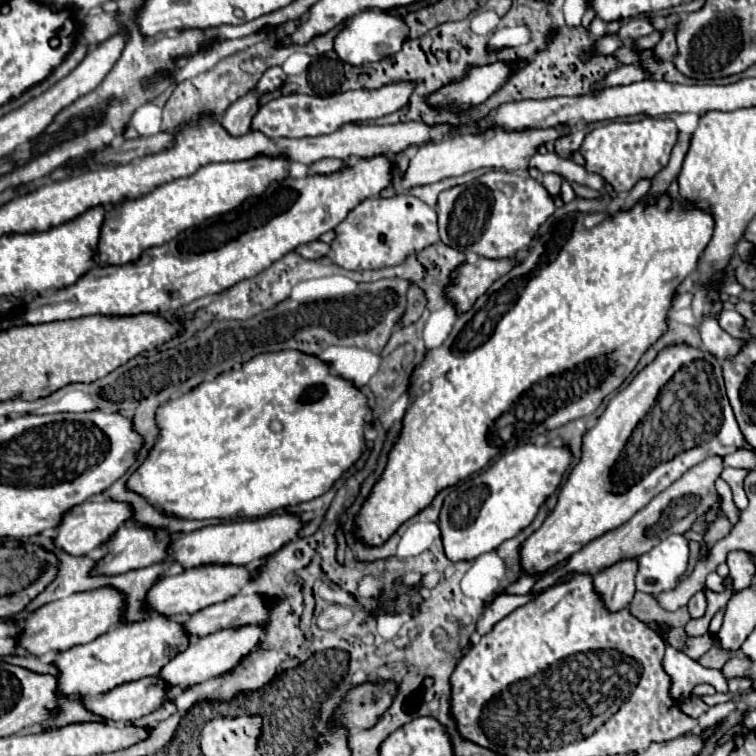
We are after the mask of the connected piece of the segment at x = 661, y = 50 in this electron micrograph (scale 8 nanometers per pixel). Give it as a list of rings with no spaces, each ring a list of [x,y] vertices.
[[[666,29],[660,43],[654,47],[654,53],[658,59],[672,59],[676,55],[676,29]]]

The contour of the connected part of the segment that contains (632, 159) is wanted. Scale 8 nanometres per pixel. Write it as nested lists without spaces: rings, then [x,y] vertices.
[[[646,117],[636,123],[608,123],[586,135],[580,153],[586,159],[586,169],[610,179],[610,185],[620,193],[632,189],[642,177],[654,177],[670,159],[670,151],[678,141],[678,129],[672,119]]]

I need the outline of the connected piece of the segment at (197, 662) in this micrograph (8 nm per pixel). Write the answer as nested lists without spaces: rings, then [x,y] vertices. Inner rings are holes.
[[[244,625],[244,627],[232,627],[224,631],[216,631],[212,635],[206,635],[202,639],[190,639],[190,645],[186,651],[176,655],[166,667],[162,667],[160,677],[170,685],[170,687],[194,687],[198,683],[208,681],[210,677],[216,677],[224,671],[234,669],[242,657],[246,657],[262,639],[266,637],[266,627],[264,625]]]

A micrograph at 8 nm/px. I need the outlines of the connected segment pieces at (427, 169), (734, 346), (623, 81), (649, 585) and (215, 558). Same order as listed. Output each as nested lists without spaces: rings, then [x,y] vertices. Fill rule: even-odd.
[[[554,127],[554,129],[544,129],[544,131],[522,131],[522,133],[504,131],[504,129],[490,129],[482,135],[462,133],[462,135],[442,139],[440,143],[428,143],[424,147],[418,147],[418,151],[414,152],[414,157],[410,159],[410,165],[404,173],[400,173],[398,165],[394,163],[392,181],[384,191],[380,191],[380,197],[394,197],[394,195],[410,191],[414,187],[438,183],[442,179],[458,177],[458,175],[464,175],[468,171],[482,169],[482,167],[494,167],[494,169],[506,169],[506,171],[526,169],[528,159],[536,153],[538,145],[542,145],[550,139],[558,139],[566,133],[570,133],[570,127]]]
[[[708,311],[704,313],[698,329],[700,329],[700,337],[702,337],[704,347],[720,359],[724,359],[728,355],[736,355],[736,351],[740,351],[740,347],[744,345],[744,341],[732,339],[724,329],[720,329],[716,317],[710,315]]]
[[[622,65],[618,67],[616,71],[608,73],[606,79],[602,79],[600,83],[596,83],[594,91],[596,89],[602,89],[602,87],[616,87],[616,85],[628,85],[628,83],[634,83],[634,81],[642,81],[642,79],[648,79],[646,73],[642,73],[638,69],[638,65]]]
[[[668,535],[654,549],[644,553],[638,563],[638,591],[654,595],[670,591],[688,567],[688,539],[684,535]]]
[[[274,513],[274,515],[266,515],[266,517],[230,521],[230,523],[202,527],[192,533],[184,533],[184,535],[174,535],[168,551],[170,551],[170,557],[184,567],[198,567],[198,565],[210,565],[210,563],[248,565],[248,563],[252,563],[260,557],[272,555],[280,547],[288,545],[294,537],[298,537],[298,531],[302,527],[304,527],[304,521],[298,515]]]

